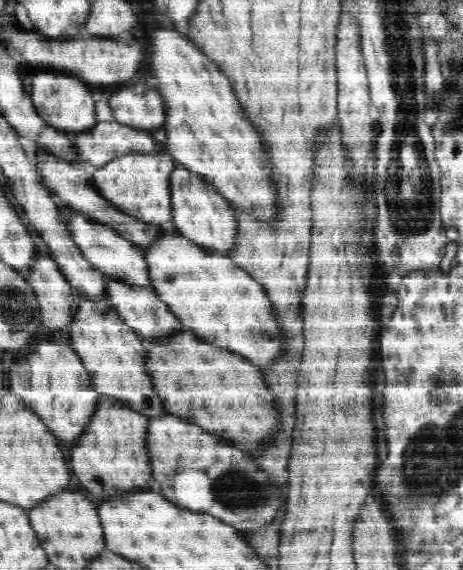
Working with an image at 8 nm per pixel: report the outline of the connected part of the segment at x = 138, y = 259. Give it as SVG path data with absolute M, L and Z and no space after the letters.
M74 212L67 221L67 228L72 241L77 245L81 254L108 279L117 280L124 284L152 287L149 268L145 262L142 248L128 241L121 234L104 224L99 224L87 218L84 214Z

